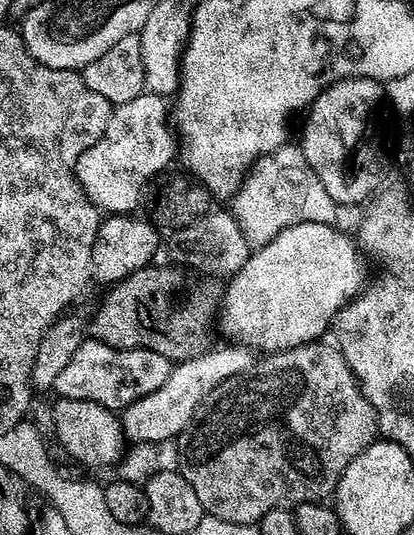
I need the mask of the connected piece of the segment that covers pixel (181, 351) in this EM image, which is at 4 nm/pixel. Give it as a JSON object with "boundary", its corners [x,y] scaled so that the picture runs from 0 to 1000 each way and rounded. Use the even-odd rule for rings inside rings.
{"boundary":[[[372,495],[343,499],[336,507],[319,508],[314,516],[292,527],[273,531],[256,551],[256,561],[237,574],[237,583],[213,604],[213,619],[234,639],[278,649],[292,656],[319,652],[348,652],[367,660],[386,660],[396,669],[413,675],[442,671],[471,671],[500,662],[510,647],[512,621],[498,613],[498,518],[473,521],[440,521],[430,514],[408,514],[406,508],[382,507]]]}

